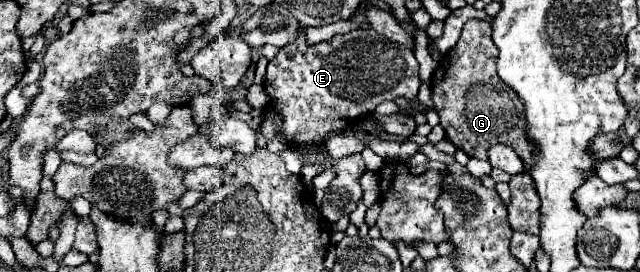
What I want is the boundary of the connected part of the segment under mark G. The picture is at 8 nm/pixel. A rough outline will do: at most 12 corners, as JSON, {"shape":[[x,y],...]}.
{"shape":[[468,20],[432,76],[456,148],[486,160],[536,146],[524,104],[496,72],[486,20]]}

